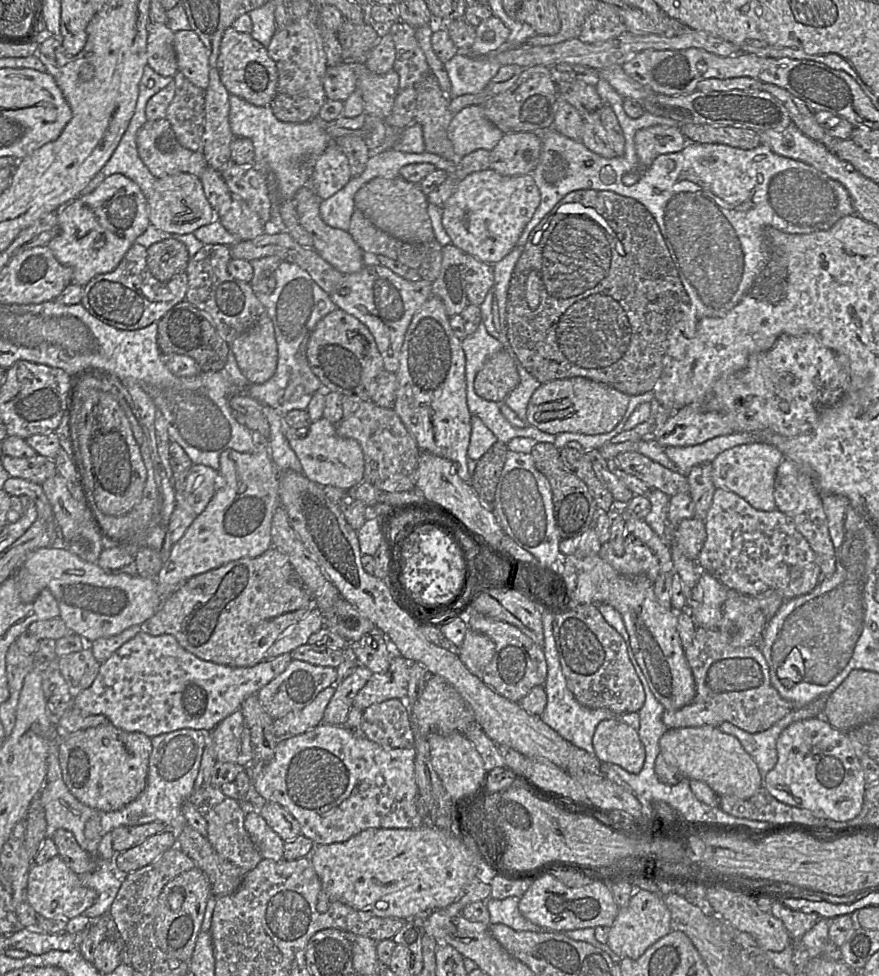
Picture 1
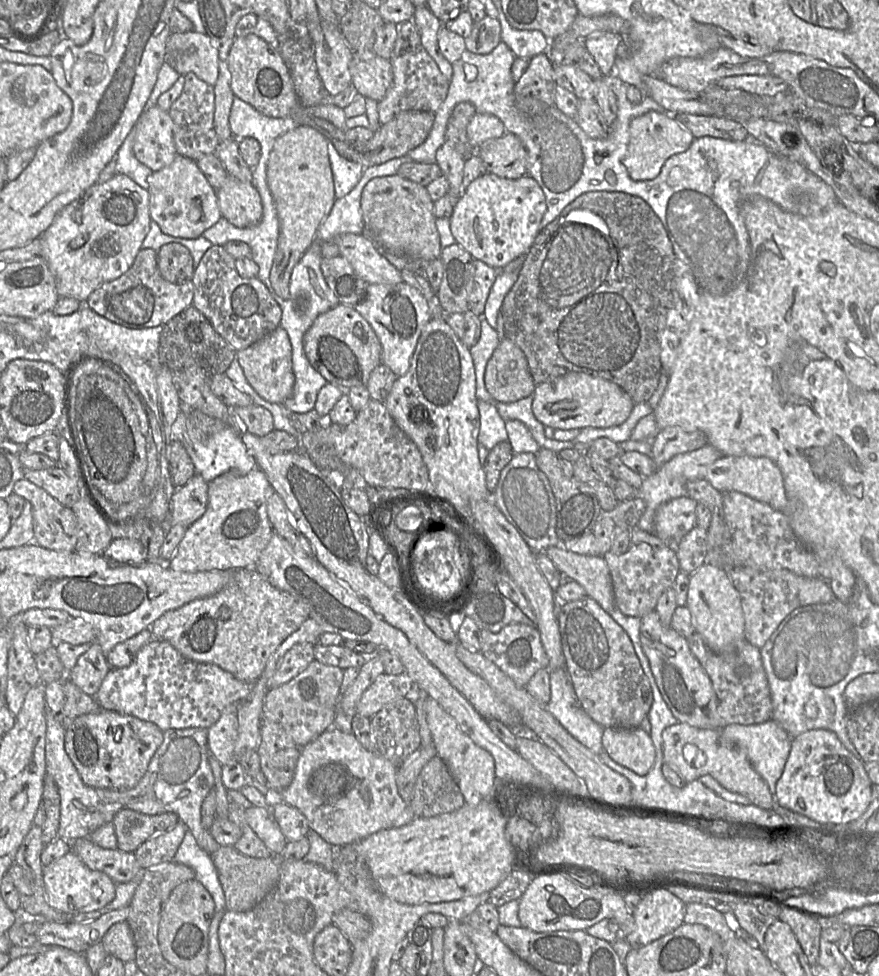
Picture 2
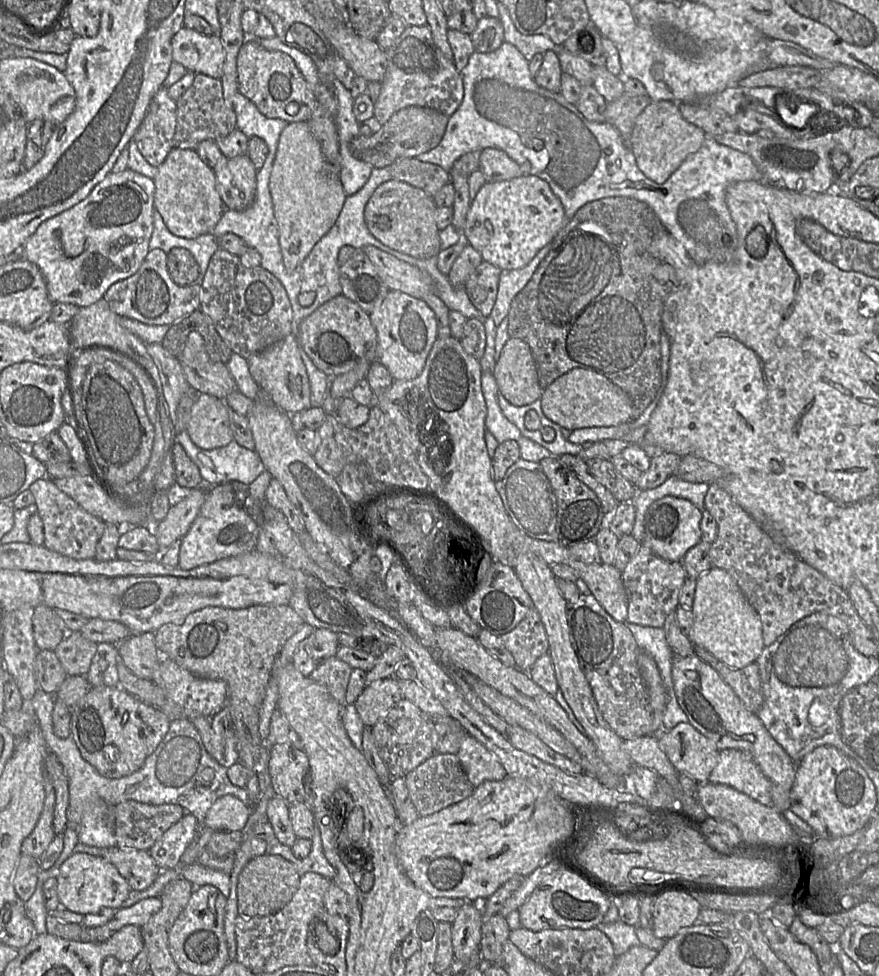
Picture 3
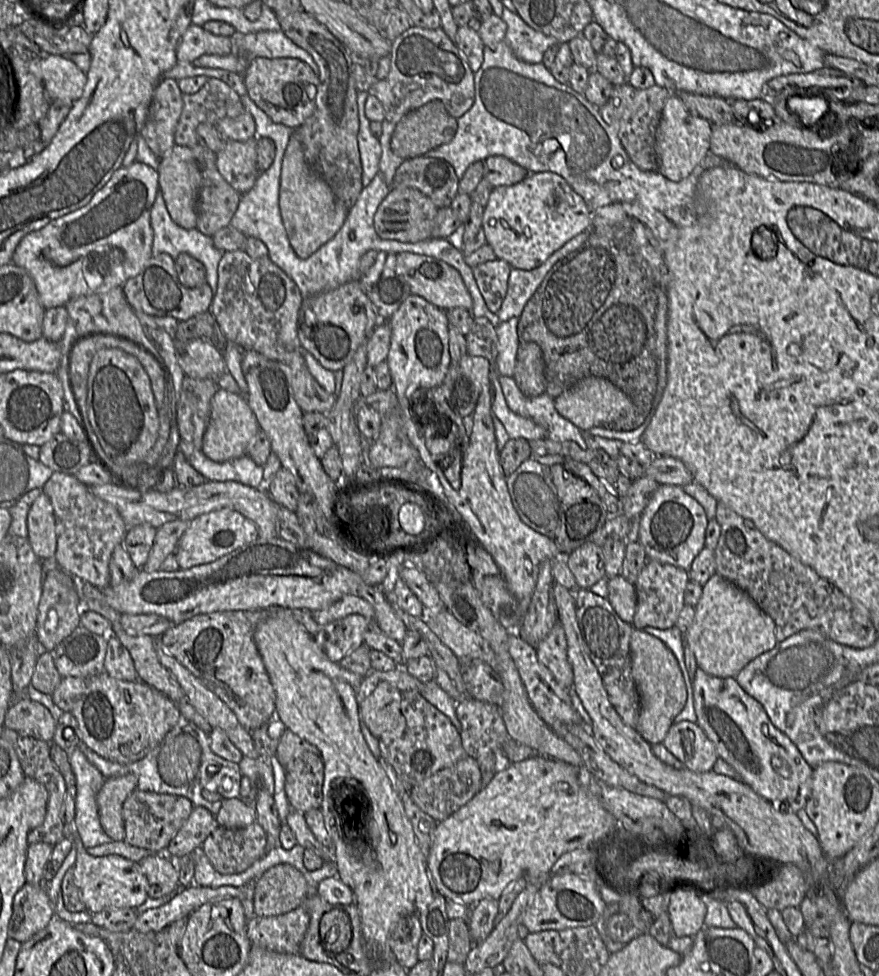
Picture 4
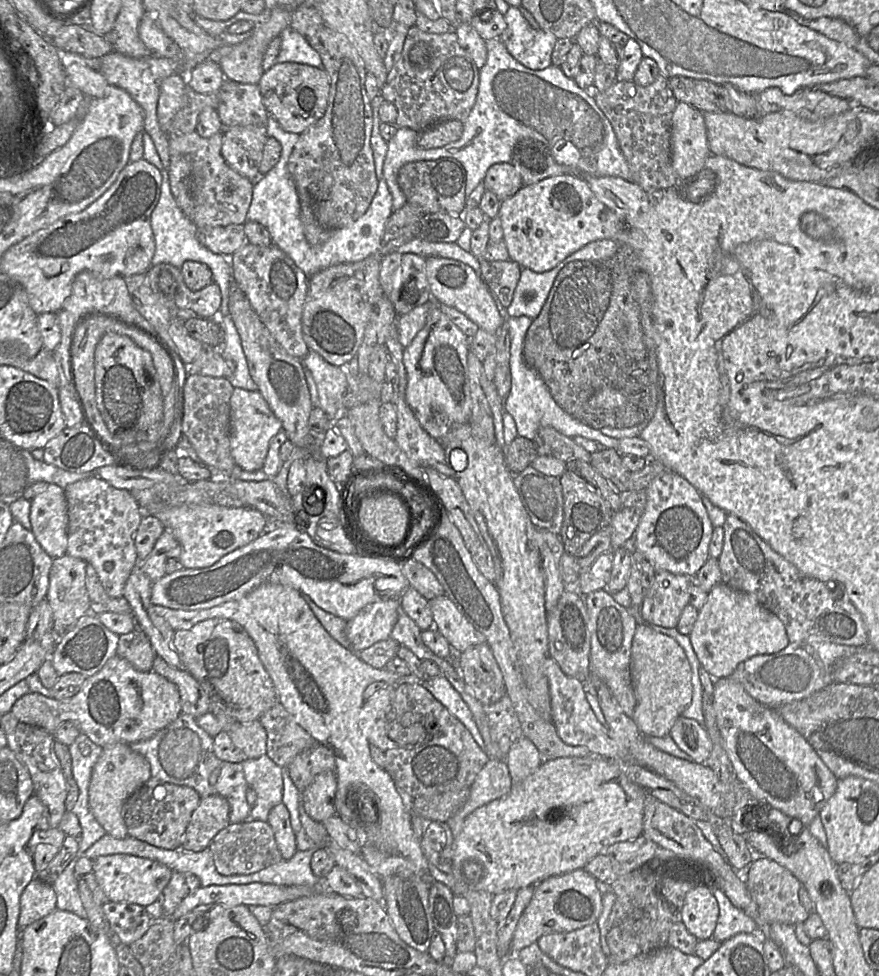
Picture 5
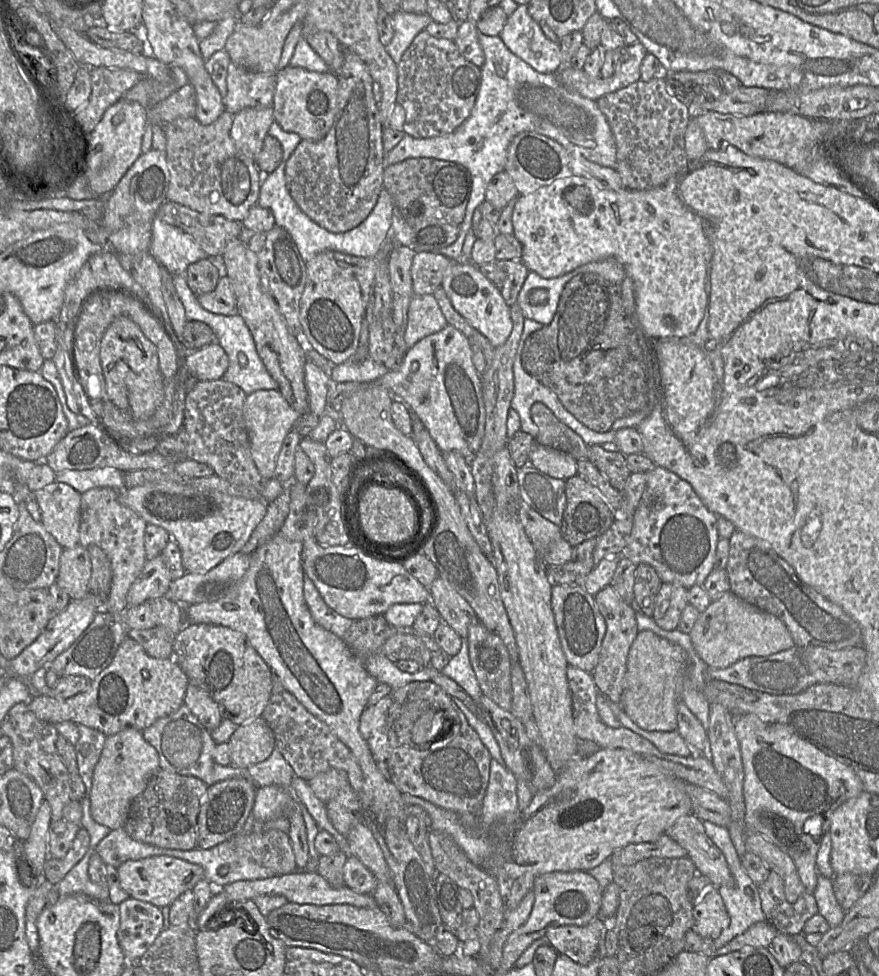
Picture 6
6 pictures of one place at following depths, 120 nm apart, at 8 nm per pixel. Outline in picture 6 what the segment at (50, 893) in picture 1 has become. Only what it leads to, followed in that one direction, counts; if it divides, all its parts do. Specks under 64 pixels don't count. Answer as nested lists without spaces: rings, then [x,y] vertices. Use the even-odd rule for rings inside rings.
[[[168,855],[128,860],[116,869],[120,887],[130,898],[148,902],[159,908],[169,907],[179,895],[192,890],[199,881],[204,880],[204,870],[200,865]]]

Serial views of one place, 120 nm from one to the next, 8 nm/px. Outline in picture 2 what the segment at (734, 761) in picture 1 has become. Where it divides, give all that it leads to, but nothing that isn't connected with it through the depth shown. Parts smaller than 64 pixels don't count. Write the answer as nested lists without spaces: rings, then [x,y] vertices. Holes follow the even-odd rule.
[[[676,723],[663,730],[662,750],[664,762],[679,772],[687,783],[709,775],[726,790],[747,797],[751,805],[763,810],[772,809],[773,796],[765,781],[737,746],[722,744],[720,730],[700,729],[686,723]]]

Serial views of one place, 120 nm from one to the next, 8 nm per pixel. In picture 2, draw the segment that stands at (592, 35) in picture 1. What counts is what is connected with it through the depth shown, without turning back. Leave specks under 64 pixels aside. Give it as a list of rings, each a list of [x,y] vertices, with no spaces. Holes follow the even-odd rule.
[[[596,31],[586,37],[585,45],[601,69],[603,76],[615,72],[615,61],[623,36],[611,31]]]

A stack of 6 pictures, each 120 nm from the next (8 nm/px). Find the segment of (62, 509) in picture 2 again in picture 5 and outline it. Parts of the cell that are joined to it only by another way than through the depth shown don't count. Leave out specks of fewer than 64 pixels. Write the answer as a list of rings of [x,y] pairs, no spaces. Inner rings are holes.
[[[96,475],[84,478],[64,489],[68,508],[68,544],[66,554],[84,560],[93,566],[103,588],[110,597],[123,597],[127,579],[138,565],[135,535],[142,521],[144,512],[131,492],[120,490]]]

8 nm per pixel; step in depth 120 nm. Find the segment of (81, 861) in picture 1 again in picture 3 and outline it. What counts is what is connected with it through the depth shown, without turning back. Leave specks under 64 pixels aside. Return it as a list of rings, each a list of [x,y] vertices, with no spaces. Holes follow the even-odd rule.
[[[115,846],[107,848],[102,857],[117,868],[133,890],[148,888],[161,872],[148,850]]]

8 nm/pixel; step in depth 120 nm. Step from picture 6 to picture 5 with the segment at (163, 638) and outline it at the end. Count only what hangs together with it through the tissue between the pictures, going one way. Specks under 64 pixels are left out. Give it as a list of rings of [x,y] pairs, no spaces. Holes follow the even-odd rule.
[[[140,629],[119,636],[117,655],[142,672],[152,670],[157,656],[150,639]]]

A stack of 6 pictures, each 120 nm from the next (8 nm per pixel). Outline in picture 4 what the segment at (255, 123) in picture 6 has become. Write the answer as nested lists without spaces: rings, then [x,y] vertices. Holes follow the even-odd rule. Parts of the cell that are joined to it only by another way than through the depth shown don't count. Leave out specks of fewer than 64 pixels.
[[[256,140],[224,141],[217,153],[217,169],[225,181],[241,195],[255,184],[260,172],[257,167]]]

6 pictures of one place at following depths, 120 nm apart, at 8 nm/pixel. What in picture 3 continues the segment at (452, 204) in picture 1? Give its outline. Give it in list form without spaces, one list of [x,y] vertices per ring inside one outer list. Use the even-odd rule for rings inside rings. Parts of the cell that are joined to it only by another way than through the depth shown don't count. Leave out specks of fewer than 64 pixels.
[[[524,174],[512,180],[499,182],[486,182],[481,187],[475,198],[472,200],[471,206],[468,210],[463,229],[463,238],[466,240],[468,245],[472,246],[475,250],[477,250],[481,254],[484,261],[493,264],[494,266],[500,268],[501,270],[515,270],[525,267],[543,247],[549,245],[553,241],[557,233],[563,228],[567,220],[568,219],[566,218],[565,211],[561,201],[553,193],[549,184],[537,176]]]

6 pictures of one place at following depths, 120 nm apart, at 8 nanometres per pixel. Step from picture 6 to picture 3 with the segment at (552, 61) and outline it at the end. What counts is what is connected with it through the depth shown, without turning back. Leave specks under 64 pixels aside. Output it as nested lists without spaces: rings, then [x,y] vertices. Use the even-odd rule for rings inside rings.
[[[497,1],[497,6],[500,12],[499,19],[504,27],[504,41],[515,45],[528,61],[537,53],[545,53],[548,50],[559,48],[547,35],[519,32],[506,6],[501,1]]]

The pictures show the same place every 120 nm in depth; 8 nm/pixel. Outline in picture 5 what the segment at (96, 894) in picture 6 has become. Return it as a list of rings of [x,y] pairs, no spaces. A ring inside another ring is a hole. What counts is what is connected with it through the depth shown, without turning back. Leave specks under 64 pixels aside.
[[[71,861],[68,868],[64,869],[52,884],[57,898],[56,907],[59,910],[69,911],[80,918],[87,919],[87,913],[82,904],[74,876],[76,862]]]

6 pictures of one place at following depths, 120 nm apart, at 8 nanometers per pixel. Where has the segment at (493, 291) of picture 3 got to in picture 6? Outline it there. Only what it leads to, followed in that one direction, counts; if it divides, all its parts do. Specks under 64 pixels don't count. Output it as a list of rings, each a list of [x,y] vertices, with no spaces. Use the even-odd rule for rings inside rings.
[[[497,259],[478,267],[479,271],[498,288],[506,304],[509,307],[515,305],[529,273],[528,268],[521,261]]]

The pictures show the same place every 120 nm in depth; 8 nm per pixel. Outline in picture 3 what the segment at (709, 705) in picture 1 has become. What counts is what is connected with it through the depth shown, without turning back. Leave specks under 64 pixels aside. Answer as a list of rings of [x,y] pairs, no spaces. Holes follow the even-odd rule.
[[[694,646],[694,653],[720,675],[747,711],[754,714],[759,712],[764,698],[756,662],[741,669],[732,669],[700,646]]]

